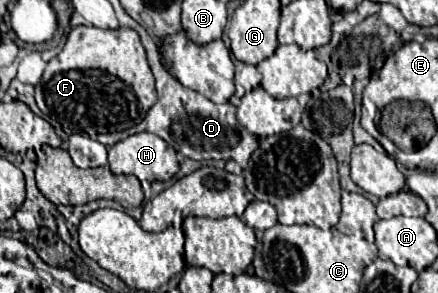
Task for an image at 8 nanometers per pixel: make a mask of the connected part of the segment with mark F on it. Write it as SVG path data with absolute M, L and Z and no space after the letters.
M74 27L68 35L64 49L54 59L48 61L42 81L36 85L36 105L46 117L58 121L66 135L84 131L92 139L96 139L98 133L126 131L138 125L154 103L156 103L154 75L148 67L146 51L140 43L138 33L128 27L120 27L114 31L98 27Z

